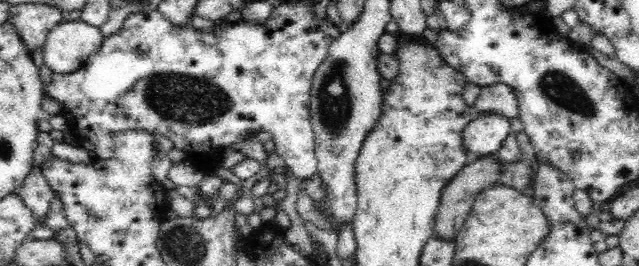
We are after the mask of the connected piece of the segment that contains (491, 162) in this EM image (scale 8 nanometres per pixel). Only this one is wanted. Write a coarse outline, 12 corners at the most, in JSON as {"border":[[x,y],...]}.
{"border":[[494,154],[460,169],[443,189],[434,237],[455,238],[478,194],[500,183]]}

